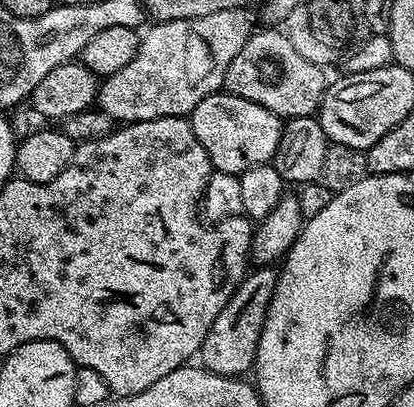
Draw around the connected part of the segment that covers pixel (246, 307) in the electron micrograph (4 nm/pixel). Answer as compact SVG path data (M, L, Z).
M261 265L253 270L241 280L227 305L223 305L219 317L215 317L215 325L211 325L203 341L199 352L199 363L211 373L241 377L246 374L244 371L248 367L250 370L257 362L259 337L263 333L263 321L267 317L271 297L275 293L277 271L269 265Z

